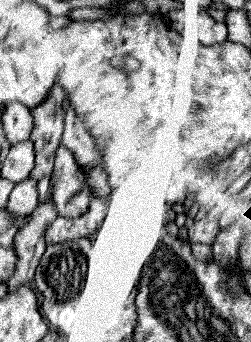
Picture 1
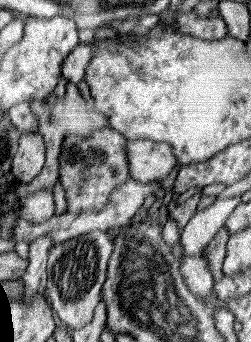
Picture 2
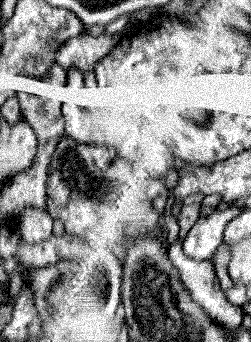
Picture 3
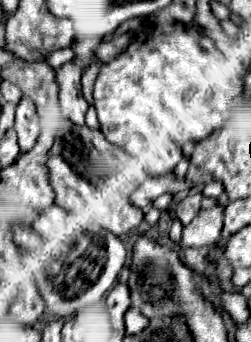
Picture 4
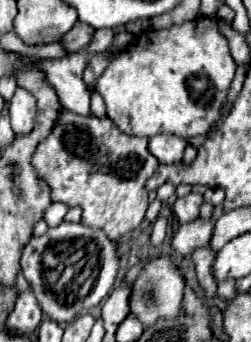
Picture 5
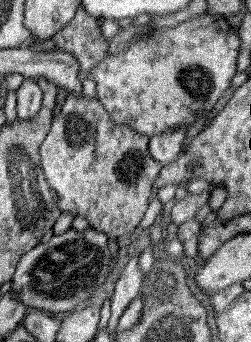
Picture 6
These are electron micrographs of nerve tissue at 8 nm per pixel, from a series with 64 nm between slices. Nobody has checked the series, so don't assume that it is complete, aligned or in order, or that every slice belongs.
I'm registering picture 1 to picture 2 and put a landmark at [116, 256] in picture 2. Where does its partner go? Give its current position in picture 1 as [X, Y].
[150, 273]

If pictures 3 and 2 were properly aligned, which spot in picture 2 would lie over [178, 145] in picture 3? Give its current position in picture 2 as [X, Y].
[186, 142]

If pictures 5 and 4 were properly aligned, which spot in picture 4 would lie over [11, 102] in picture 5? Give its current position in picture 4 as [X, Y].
[15, 101]

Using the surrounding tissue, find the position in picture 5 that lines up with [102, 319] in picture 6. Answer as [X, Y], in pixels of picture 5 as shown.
[96, 326]

